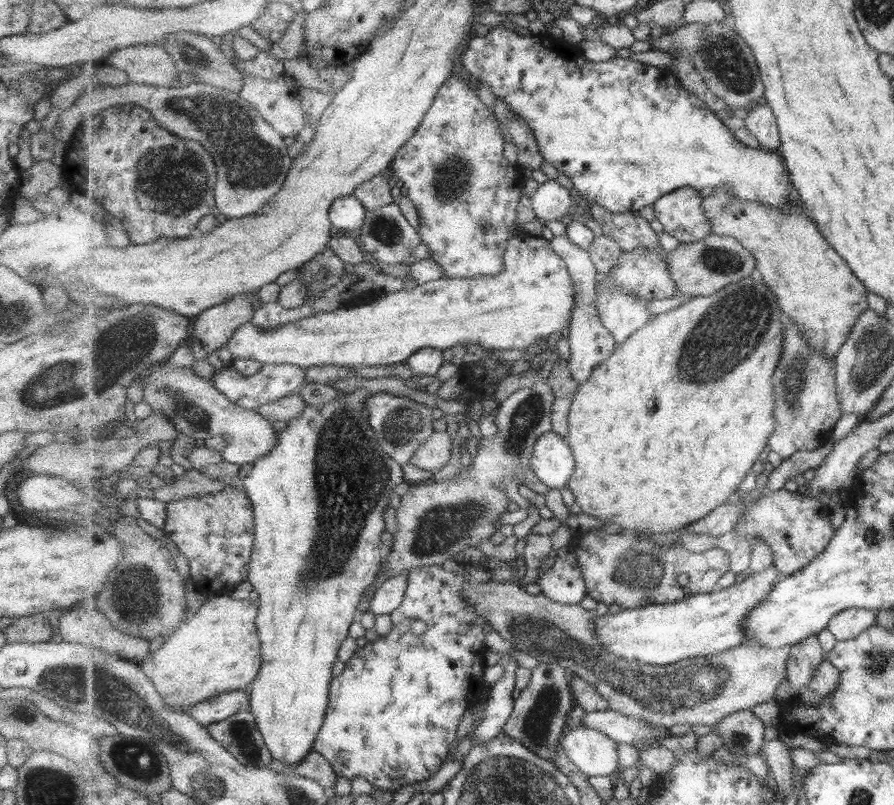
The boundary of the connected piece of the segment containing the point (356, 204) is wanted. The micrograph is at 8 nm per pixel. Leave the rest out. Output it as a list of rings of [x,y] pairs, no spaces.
[[[354,195],[335,200],[330,208],[330,219],[335,226],[335,232],[340,230],[351,232],[363,228],[368,211]]]

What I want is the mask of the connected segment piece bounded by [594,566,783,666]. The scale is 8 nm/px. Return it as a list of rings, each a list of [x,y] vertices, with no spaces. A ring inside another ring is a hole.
[[[773,566],[763,573],[752,574],[739,584],[734,584],[725,589],[717,589],[711,593],[696,594],[687,597],[684,601],[672,604],[655,604],[643,606],[635,609],[621,610],[616,614],[606,613],[602,617],[596,617],[594,622],[598,634],[599,642],[613,654],[628,660],[629,662],[640,662],[648,665],[673,665],[679,661],[685,661],[695,657],[709,657],[722,653],[723,651],[735,648],[747,642],[746,634],[747,616],[755,606],[763,604],[767,600],[766,596],[775,590],[775,586],[783,579],[779,568]]]

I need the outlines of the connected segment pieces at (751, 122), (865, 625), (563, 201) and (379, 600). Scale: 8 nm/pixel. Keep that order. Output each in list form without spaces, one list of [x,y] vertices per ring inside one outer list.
[[[767,104],[751,107],[744,124],[750,133],[759,138],[761,147],[773,150],[781,146],[776,114]]]
[[[849,609],[837,614],[826,630],[834,635],[837,641],[849,641],[876,624],[877,616],[871,610]]]
[[[547,180],[540,184],[534,195],[530,198],[535,218],[543,220],[561,220],[569,214],[571,206],[571,192],[555,181]]]
[[[405,572],[397,578],[389,578],[374,594],[374,601],[371,604],[371,613],[375,616],[389,614],[401,607],[408,590],[408,579],[410,572]]]

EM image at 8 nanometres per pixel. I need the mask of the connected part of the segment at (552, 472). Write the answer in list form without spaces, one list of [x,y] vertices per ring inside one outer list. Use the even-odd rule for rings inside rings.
[[[550,430],[535,445],[531,466],[534,474],[549,488],[565,488],[576,469],[574,450],[562,435]]]

